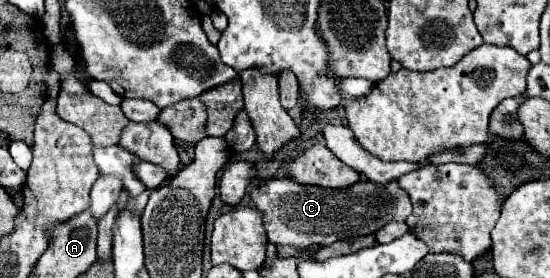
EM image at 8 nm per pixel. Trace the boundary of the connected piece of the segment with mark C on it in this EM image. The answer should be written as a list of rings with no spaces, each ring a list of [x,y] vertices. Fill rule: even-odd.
[[[291,179],[263,181],[251,191],[253,203],[265,215],[267,237],[273,245],[293,245],[307,249],[311,245],[331,245],[341,239],[355,239],[379,231],[391,221],[405,221],[411,213],[407,191],[397,181],[377,185],[359,181],[345,189],[323,189],[299,185]]]

